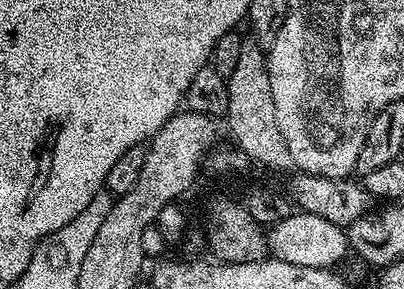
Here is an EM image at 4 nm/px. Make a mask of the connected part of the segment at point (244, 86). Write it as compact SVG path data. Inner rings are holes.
M244 46L233 73L227 78L227 90L229 91L229 107L227 108L225 124L229 127L234 144L254 164L257 162L273 171L291 171L294 168L294 161L289 153L288 144L285 143L284 136L281 135L280 128L277 127L276 108L273 107L273 95L269 84L266 56L258 46Z

